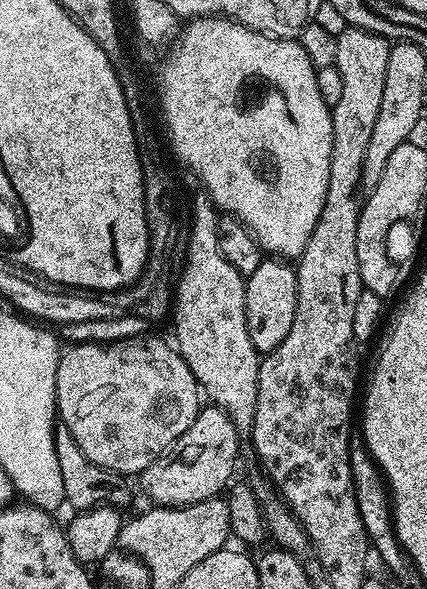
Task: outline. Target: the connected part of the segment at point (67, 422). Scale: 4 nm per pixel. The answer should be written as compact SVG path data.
M152 334L65 346L58 361L56 409L59 422L70 429L74 441L78 441L78 449L82 449L94 465L125 477L139 476L154 460L175 448L183 440L186 429L200 416L202 406L202 388L180 352L169 340L167 343Z

